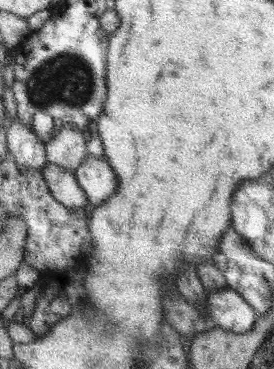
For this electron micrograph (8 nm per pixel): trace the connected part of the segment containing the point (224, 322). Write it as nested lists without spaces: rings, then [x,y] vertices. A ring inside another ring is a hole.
[[[229,288],[207,292],[207,314],[213,326],[234,333],[250,331],[258,316],[237,291]]]

